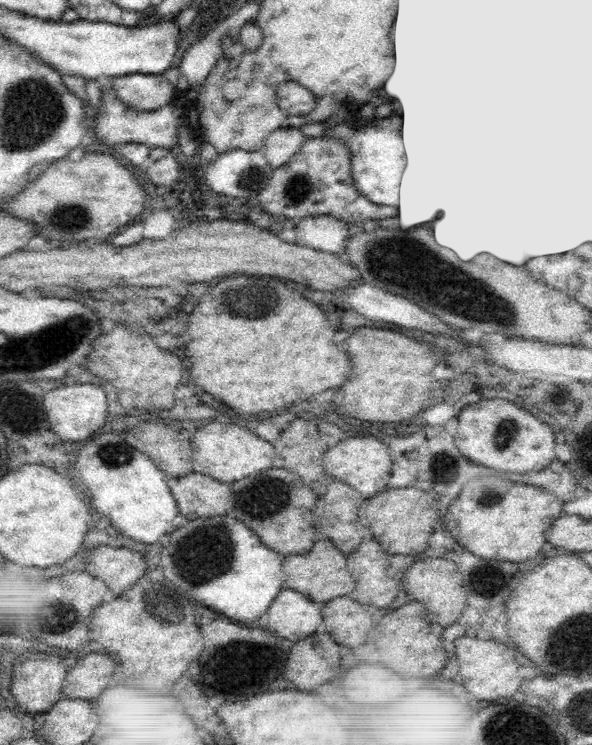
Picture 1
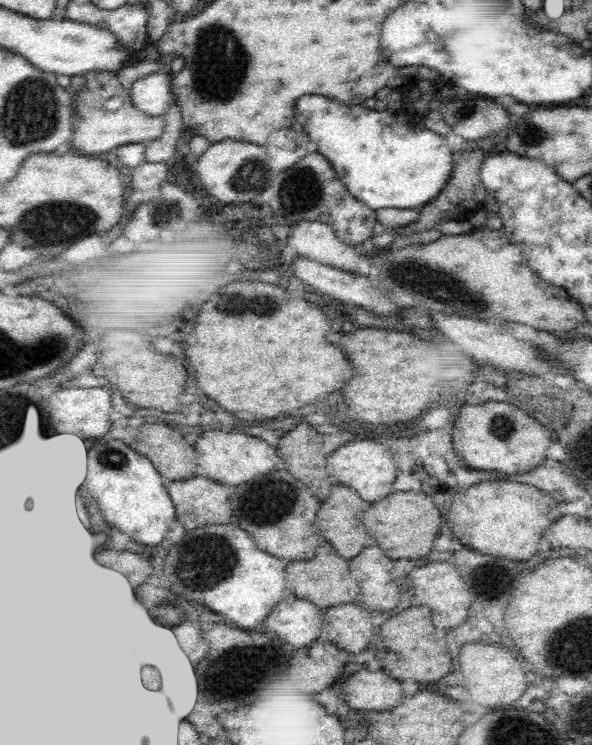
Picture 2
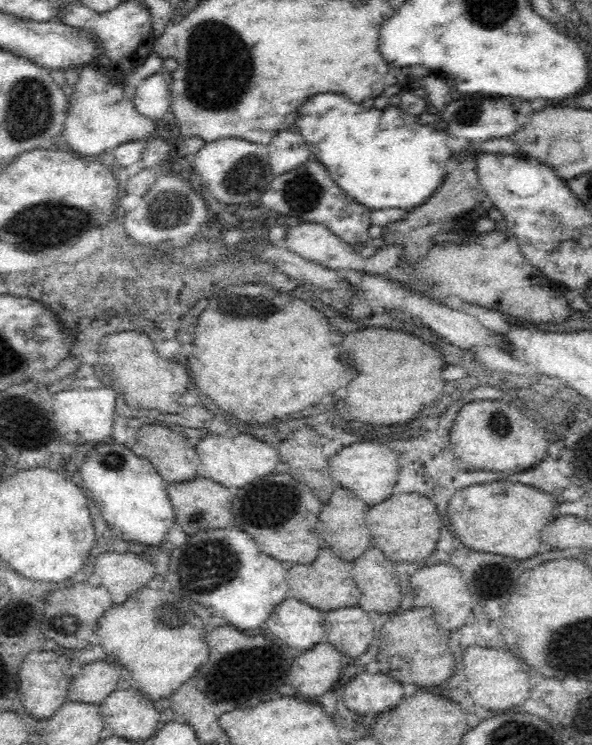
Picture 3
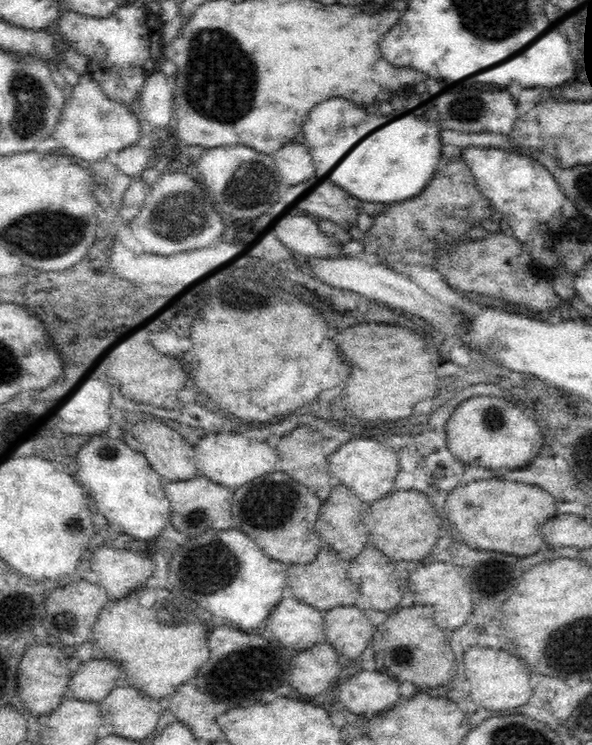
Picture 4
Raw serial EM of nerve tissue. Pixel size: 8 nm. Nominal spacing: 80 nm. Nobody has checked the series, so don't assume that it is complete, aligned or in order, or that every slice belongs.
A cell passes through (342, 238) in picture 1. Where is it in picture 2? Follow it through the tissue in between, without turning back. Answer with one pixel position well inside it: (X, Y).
(312, 240)

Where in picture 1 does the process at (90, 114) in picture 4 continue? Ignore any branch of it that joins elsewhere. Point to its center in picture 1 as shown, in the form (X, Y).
(116, 124)

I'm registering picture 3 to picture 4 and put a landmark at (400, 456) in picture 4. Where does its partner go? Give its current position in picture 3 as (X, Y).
(403, 461)

